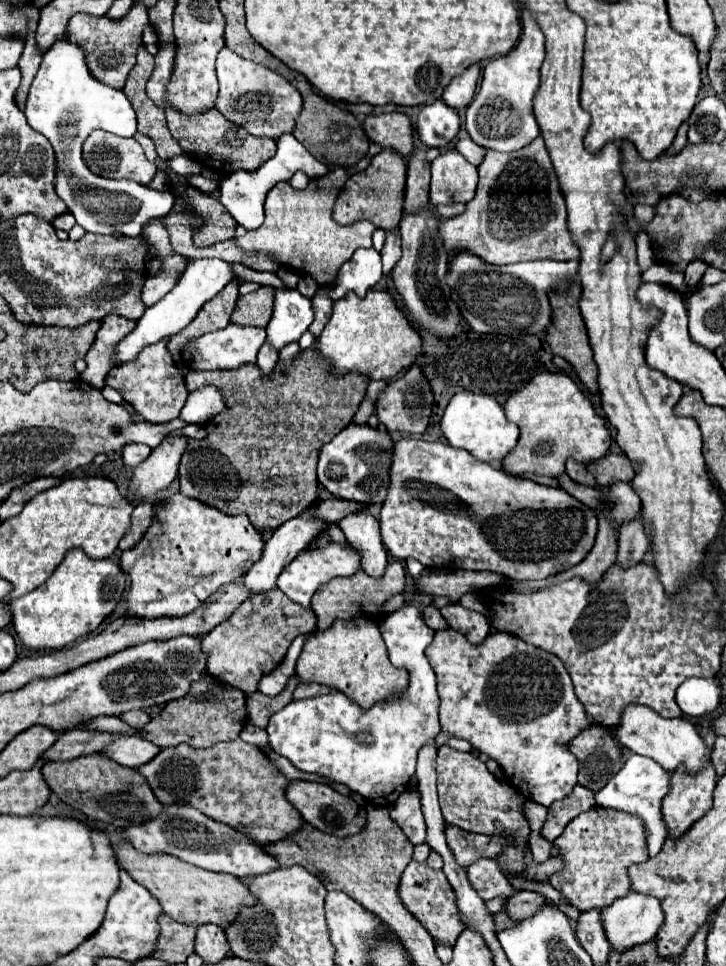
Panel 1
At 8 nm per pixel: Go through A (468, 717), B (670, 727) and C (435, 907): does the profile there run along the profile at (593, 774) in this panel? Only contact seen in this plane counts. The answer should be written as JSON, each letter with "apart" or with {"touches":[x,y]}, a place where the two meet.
{"A":{"touches":[573,753]},"B":{"touches":[618,741]},"C":"apart"}

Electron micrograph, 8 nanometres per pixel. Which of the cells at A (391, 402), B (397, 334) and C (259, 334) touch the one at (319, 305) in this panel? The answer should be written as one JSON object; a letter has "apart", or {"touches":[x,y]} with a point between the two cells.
{"A":"apart","B":{"touches":[328,319]},"C":"apart"}

